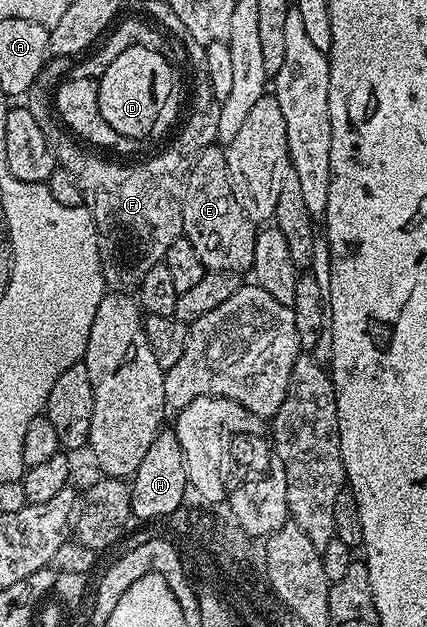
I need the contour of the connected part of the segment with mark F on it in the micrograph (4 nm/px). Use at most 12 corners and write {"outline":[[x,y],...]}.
{"outline":[[70,56],[46,59],[23,106],[95,221],[106,288],[129,293],[165,258],[164,150],[112,163],[51,114]]}

